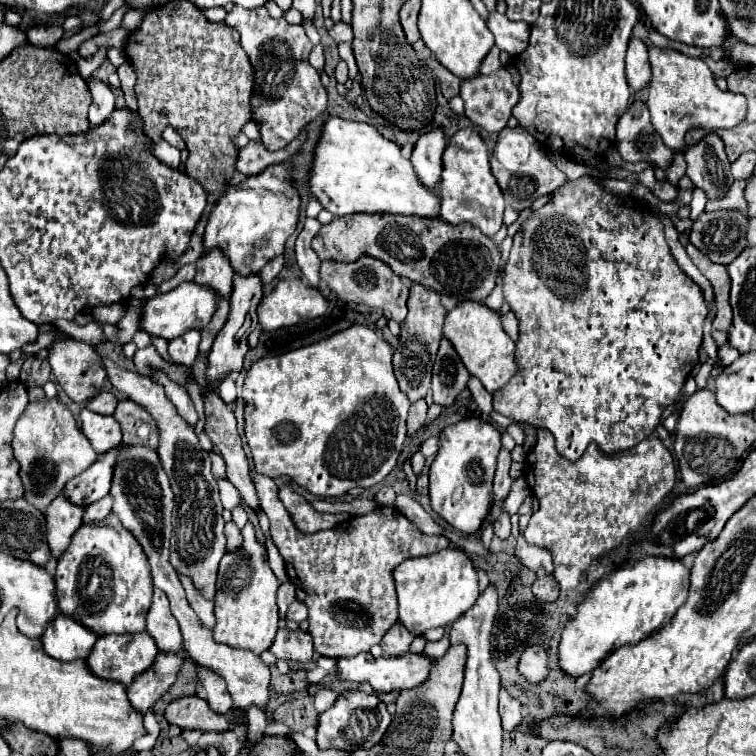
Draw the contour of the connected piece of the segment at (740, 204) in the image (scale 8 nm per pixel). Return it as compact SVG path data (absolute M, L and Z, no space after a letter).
M735 180L733 186L729 188L727 196L723 200L709 200L705 204L705 212L711 212L711 210L721 210L721 208L735 208L735 210L741 210L745 214L745 198L743 198L743 188L745 188L745 180Z

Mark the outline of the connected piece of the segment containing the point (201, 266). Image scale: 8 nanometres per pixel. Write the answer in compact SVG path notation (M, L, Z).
M211 250L197 260L197 276L195 282L215 290L219 296L227 298L233 290L233 270L219 250Z

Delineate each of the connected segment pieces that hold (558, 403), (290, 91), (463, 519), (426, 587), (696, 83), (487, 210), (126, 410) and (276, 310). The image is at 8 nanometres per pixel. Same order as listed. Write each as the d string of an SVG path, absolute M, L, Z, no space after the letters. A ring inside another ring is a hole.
M581 176L579 180L567 180L565 186L559 186L553 192L553 198L539 210L535 210L519 228L519 232L513 236L513 248L509 262L505 264L503 272L503 296L511 304L511 312L519 320L519 340L517 340L517 352L515 362L519 366L517 374L509 380L507 386L493 392L493 410L517 420L525 422L535 428L547 428L555 436L555 448L559 454L571 462L577 462L587 444L595 442L601 450L607 454L623 452L639 444L643 438L651 436L661 422L661 414L667 406L671 406L685 382L685 378L691 374L693 366L699 362L699 346L703 338L703 320L707 316L705 300L701 294L701 288L685 276L685 272L677 266L675 258L671 256L671 250L665 242L663 222L653 216L653 208L639 198L631 196L615 196L607 192L601 182L593 176Z
M233 6L225 16L225 24L241 34L241 46L255 68L255 90L251 98L253 118L261 126L261 142L275 152L293 142L299 132L327 110L327 92L321 84L319 72L309 64L309 42L303 26L291 26L285 18L271 18L265 8L243 10Z
M479 418L461 420L441 432L441 448L429 470L431 508L463 534L477 534L491 510L491 482L501 450L499 430Z
M445 548L429 556L409 558L395 568L393 576L399 602L399 622L413 634L421 634L429 628L439 628L457 620L475 604L479 596L473 562L463 550L457 548Z
M651 46L649 60L653 68L647 98L651 124L673 152L685 152L685 132L691 128L703 128L707 132L727 130L735 128L743 122L743 116L747 116L747 100L743 94L719 90L711 70L701 58L689 58L677 50Z
M459 130L447 144L443 152L443 178L439 184L441 190L441 208L439 218L451 224L469 222L477 226L483 234L493 236L503 226L505 198L497 186L495 176L489 170L489 152L481 136L471 130Z
M121 400L115 414L117 422L123 430L123 444L145 444L151 448L157 448L157 422L149 418L143 408L131 400Z
M301 278L281 280L259 304L259 324L263 330L279 330L319 318L327 310L327 300L319 288L307 286Z

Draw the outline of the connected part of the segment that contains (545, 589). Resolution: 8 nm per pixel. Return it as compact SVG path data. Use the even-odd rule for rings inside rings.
M549 576L537 578L537 580L533 582L531 590L533 590L533 596L535 596L535 598L545 600L545 602L553 602L553 600L557 600L557 596L559 596L559 586L557 586L557 582L555 582L553 576L551 576L551 578L549 578Z

